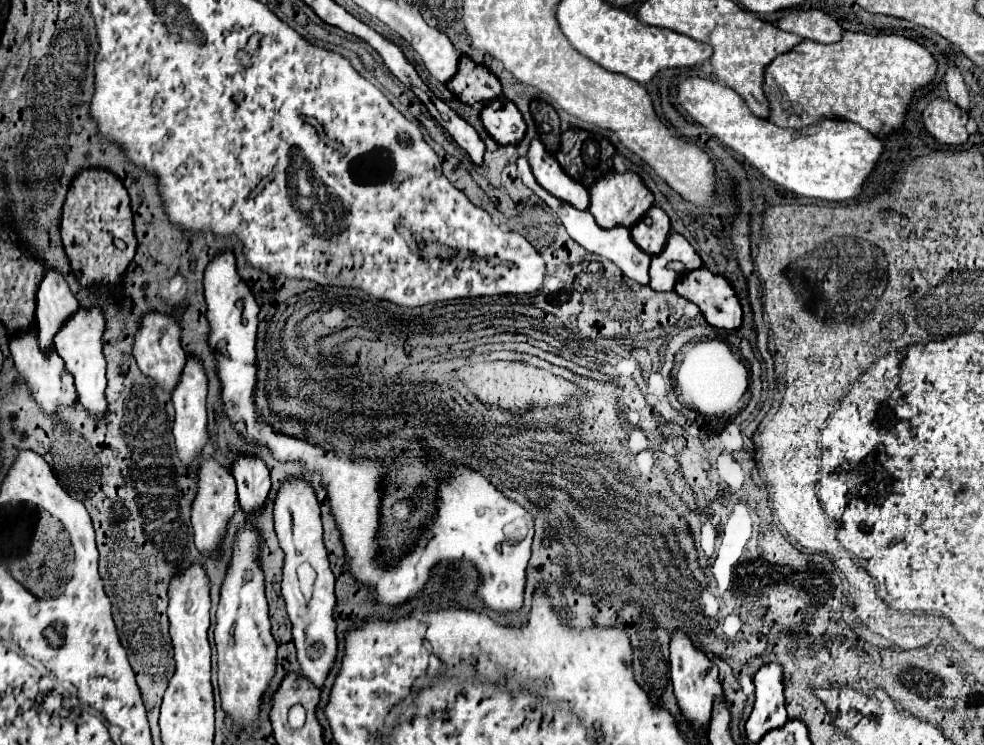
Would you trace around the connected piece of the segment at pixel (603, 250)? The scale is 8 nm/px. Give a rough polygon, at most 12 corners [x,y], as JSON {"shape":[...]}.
{"shape":[[526,158],[524,182],[582,248],[608,258],[628,278],[648,284],[650,256],[628,228],[598,228],[590,212],[556,200],[536,182]]}

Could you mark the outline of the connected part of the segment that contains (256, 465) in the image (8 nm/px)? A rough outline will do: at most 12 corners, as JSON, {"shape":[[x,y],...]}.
{"shape":[[238,456],[232,476],[238,502],[258,510],[270,492],[270,474],[258,456]]}

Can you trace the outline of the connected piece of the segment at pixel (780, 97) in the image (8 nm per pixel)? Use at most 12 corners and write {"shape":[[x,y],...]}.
{"shape":[[896,34],[802,42],[766,70],[770,122],[904,132],[934,56]]}

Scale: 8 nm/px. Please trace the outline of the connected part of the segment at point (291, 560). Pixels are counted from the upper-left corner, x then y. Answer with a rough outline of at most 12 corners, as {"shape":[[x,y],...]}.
{"shape":[[306,478],[274,498],[282,596],[304,676],[336,660],[334,574]]}

